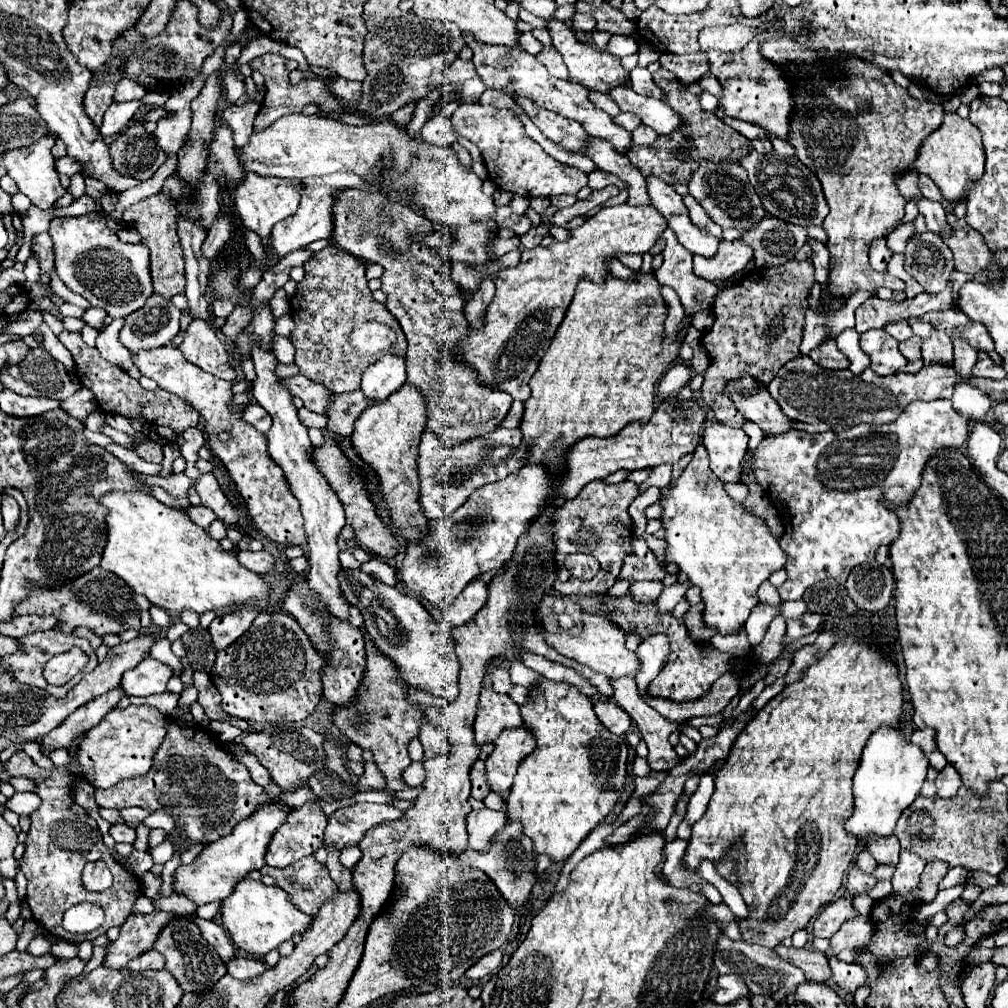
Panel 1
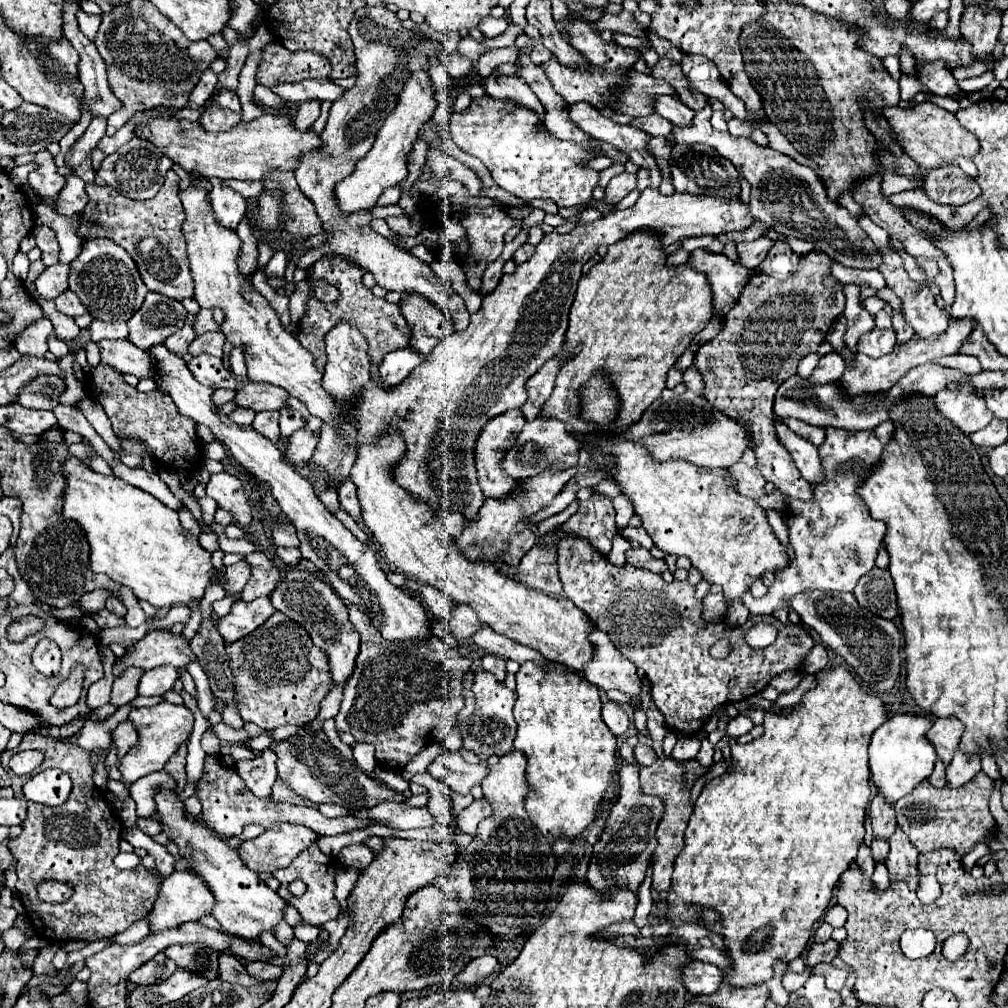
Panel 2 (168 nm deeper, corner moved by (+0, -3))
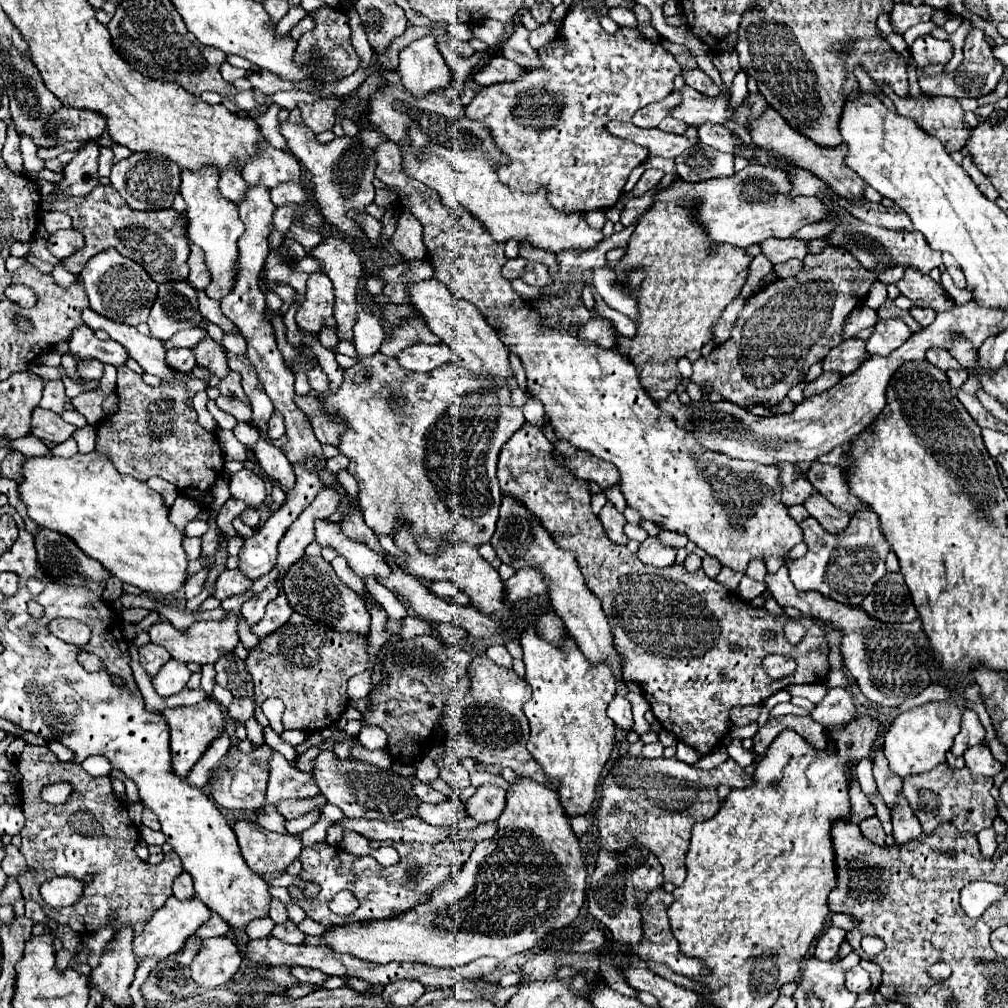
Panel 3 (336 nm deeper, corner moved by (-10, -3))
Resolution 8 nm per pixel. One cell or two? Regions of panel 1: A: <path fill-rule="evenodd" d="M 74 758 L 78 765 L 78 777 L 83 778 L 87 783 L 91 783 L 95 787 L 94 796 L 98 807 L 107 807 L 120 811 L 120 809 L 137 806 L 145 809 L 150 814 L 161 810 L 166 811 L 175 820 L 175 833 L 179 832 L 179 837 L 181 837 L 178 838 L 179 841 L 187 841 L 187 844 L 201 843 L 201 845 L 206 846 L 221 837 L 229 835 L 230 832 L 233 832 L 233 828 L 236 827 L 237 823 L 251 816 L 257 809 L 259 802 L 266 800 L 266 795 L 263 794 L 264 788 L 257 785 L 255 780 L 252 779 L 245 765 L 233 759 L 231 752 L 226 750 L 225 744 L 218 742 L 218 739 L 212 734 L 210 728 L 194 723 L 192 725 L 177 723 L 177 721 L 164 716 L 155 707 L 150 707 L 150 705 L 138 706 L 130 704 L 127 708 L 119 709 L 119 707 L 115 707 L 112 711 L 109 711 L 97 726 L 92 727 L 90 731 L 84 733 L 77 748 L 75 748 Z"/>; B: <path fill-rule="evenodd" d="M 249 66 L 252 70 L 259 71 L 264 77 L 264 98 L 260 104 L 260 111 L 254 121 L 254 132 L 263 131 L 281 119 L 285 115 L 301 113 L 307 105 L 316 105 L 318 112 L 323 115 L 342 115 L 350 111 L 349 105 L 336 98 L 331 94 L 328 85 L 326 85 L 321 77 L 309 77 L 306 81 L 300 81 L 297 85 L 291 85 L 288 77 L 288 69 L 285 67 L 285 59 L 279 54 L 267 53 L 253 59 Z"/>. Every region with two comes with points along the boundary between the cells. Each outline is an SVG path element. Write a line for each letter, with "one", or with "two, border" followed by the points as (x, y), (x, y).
A: two, border (167, 717), (165, 734), (146, 773), (95, 790)
B: one

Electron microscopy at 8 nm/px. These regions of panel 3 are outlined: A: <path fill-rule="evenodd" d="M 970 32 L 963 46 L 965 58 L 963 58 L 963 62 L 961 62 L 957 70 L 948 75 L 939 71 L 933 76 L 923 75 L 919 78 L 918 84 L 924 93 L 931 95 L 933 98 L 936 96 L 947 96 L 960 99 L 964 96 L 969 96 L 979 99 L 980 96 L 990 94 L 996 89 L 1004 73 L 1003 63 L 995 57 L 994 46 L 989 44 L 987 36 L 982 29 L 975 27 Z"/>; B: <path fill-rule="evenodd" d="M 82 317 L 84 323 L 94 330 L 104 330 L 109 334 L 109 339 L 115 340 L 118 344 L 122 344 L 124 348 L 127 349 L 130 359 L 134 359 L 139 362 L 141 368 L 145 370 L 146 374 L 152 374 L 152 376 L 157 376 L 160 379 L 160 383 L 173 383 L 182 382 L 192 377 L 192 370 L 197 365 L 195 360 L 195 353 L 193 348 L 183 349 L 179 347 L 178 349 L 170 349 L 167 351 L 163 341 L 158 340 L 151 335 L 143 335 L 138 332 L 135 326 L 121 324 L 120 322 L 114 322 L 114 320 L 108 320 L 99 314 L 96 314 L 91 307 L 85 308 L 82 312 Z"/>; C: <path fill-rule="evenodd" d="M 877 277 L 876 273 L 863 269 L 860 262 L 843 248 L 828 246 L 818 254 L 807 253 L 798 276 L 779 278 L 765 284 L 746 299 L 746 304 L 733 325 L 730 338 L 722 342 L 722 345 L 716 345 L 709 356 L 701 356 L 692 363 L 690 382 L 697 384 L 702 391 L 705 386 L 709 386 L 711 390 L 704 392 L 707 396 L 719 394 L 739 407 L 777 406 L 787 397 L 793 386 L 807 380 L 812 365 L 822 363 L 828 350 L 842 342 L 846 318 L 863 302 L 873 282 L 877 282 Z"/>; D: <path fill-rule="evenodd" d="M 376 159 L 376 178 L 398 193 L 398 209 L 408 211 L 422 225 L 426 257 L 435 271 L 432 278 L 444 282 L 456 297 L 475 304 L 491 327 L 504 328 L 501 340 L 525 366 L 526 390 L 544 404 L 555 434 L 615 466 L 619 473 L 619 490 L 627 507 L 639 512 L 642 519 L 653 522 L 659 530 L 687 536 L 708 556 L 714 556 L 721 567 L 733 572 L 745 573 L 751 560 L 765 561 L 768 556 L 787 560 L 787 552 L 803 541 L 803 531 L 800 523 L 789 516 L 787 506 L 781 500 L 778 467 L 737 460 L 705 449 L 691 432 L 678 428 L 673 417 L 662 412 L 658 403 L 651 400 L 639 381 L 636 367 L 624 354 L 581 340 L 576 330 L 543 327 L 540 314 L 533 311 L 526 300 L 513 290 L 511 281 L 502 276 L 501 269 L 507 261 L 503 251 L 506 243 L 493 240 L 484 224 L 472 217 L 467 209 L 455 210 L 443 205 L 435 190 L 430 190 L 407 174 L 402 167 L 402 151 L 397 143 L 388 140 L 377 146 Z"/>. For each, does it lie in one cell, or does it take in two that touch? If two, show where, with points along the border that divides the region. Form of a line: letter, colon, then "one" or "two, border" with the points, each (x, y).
A: one
B: two, border (167, 351), (165, 359), (172, 368), (191, 371)
C: one
D: one

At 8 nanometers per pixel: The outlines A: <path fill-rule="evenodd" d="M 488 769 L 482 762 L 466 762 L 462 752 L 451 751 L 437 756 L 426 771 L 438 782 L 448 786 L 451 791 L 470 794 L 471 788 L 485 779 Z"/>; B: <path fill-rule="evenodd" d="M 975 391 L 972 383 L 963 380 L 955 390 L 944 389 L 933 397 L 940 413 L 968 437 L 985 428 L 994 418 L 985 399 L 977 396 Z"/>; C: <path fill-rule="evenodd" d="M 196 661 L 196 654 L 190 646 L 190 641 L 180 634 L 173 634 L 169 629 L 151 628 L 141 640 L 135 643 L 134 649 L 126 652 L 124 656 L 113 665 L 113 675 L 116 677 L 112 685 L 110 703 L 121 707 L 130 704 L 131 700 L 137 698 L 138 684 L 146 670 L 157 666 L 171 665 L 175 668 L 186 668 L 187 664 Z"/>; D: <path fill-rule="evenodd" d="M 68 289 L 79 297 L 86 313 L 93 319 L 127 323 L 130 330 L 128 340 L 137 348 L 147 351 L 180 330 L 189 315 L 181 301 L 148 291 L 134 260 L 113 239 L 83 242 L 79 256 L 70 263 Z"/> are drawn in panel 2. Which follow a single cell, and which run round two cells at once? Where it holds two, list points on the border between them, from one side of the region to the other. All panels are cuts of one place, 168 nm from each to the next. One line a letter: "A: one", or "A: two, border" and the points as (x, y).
A: one
B: one
C: two, border (145, 671), (141, 667), (132, 664), (125, 667), (115, 676)
D: two, border (148, 291), (139, 307), (128, 318), (127, 322)

